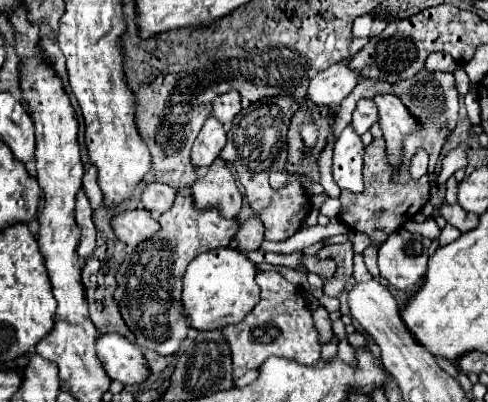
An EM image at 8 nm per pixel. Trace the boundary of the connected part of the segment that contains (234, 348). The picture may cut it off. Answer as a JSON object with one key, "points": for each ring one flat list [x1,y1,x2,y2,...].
{"points":[[259,271,255,281,261,289,261,301,257,307,241,323,221,329,231,347,233,379,239,379,249,369,259,369,259,365,271,355,303,361,303,365,315,365,321,357,321,343,301,291,277,271]]}

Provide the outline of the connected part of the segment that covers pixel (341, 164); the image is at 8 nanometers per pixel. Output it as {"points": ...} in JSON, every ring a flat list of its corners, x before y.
{"points":[[345,127,333,147,333,179,341,189,351,193,363,191,363,143,353,127]]}

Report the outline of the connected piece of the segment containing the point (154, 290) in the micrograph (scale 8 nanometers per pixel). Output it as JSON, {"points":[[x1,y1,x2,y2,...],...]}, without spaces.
{"points":[[177,189,175,203,159,219,159,235,145,239,127,253,117,269,117,289,113,297,119,303,119,313,133,331,137,345,157,351,159,355,173,355,187,337,189,325,181,315,181,279,185,267,203,251,227,247,239,231,239,217,225,219,219,209,197,209,193,195,183,195]]}

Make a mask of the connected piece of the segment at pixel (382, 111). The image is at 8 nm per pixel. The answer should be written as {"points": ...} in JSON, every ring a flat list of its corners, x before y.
{"points":[[375,95,373,97,377,109,379,109,379,125,383,131,383,137,387,141,389,159,393,165,401,159,401,141,405,135,419,129,415,117,405,109,405,105,395,95]]}

